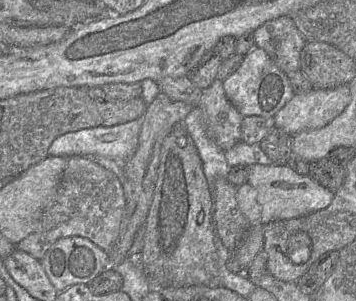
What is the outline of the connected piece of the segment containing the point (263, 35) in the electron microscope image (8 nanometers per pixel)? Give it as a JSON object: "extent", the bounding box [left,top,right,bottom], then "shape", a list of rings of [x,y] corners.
{"extent":[253,16,307,74],"shape":[[[281,16],[253,31],[255,44],[263,49],[285,74],[300,69],[300,53],[307,40],[291,17]]]}

